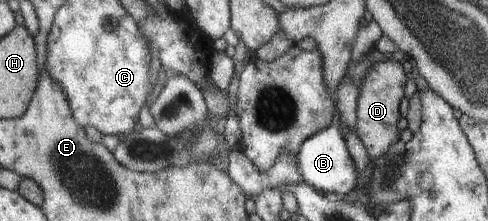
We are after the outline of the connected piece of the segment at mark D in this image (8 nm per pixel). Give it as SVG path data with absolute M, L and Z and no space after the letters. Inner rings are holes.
M392 58L385 62L378 61L372 65L361 84L357 100L357 125L354 132L370 158L381 157L399 139L397 122L401 119L399 104L404 97L404 86L408 74L402 68L402 59Z

